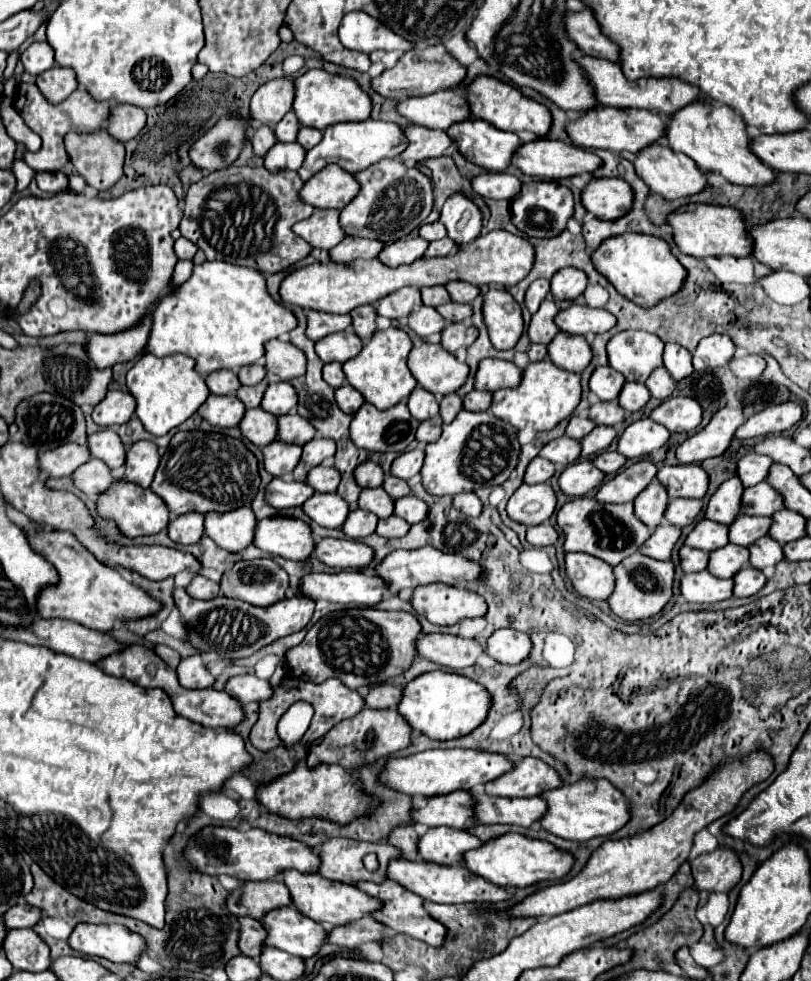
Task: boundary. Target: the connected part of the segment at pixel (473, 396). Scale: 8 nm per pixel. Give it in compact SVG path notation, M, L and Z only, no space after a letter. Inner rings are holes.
M475 389L469 395L465 395L463 407L467 411L487 411L491 401L493 401L493 393L489 393L489 391L477 391Z

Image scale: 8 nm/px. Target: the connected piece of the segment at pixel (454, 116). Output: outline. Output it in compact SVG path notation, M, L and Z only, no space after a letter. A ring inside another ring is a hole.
M461 89L437 91L427 97L407 97L399 101L397 111L417 125L443 131L447 131L453 123L463 123L473 117Z

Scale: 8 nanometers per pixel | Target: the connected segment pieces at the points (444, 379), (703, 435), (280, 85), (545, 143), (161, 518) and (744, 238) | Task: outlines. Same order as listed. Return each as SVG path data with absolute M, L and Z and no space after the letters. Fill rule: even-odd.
M427 341L411 349L407 365L423 389L441 397L459 391L469 377L467 363L459 363L453 353Z
M725 407L717 411L705 429L689 437L677 449L677 459L681 463L699 463L711 457L721 457L729 449L737 427L741 427L745 419L745 413L739 409Z
M277 77L267 81L251 99L251 117L259 123L279 123L283 115L293 107L295 99L295 79Z
M541 139L521 145L513 155L513 165L517 165L525 175L569 179L581 173L597 171L603 161L583 147L573 147L555 139Z
M125 479L113 483L105 495L99 495L97 505L99 505L99 515L103 519L113 519L121 529L121 533L125 533L127 537L155 535L159 531L165 531L169 525L169 509L165 507L165 501L151 489L137 487Z
M689 205L677 213L669 215L669 225L673 227L673 237L681 253L703 259L703 257L751 257L753 255L753 239L749 235L749 227L739 211L733 207L721 205Z

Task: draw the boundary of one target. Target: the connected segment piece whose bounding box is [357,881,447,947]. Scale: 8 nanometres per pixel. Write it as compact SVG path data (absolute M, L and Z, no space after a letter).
M385 881L385 883L381 883L381 885L379 885L379 883L357 883L357 887L359 887L361 891L365 891L367 895L379 897L379 899L383 901L383 909L377 911L377 913L373 913L373 917L375 917L377 921L381 921L383 925L391 927L391 929L397 931L397 933L411 935L411 937L421 939L421 941L425 941L425 943L429 943L429 945L435 945L435 947L441 947L441 945L443 945L445 935L447 935L447 929L445 929L439 921L435 921L435 919L423 909L423 899L421 899L419 895L407 891L405 887L401 887L401 885L395 883L395 881Z

